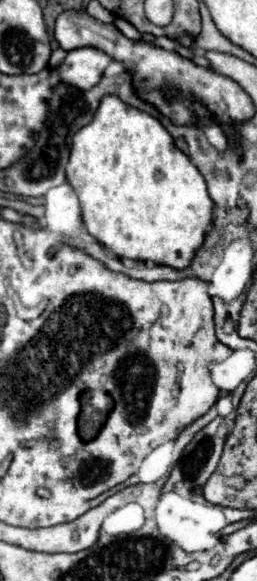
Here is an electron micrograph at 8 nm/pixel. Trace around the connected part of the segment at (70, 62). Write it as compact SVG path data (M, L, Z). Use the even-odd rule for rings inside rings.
M82 47L82 49L68 51L64 63L56 69L56 73L62 83L88 89L88 87L94 87L102 79L104 69L110 63L112 59L106 53L92 47Z

